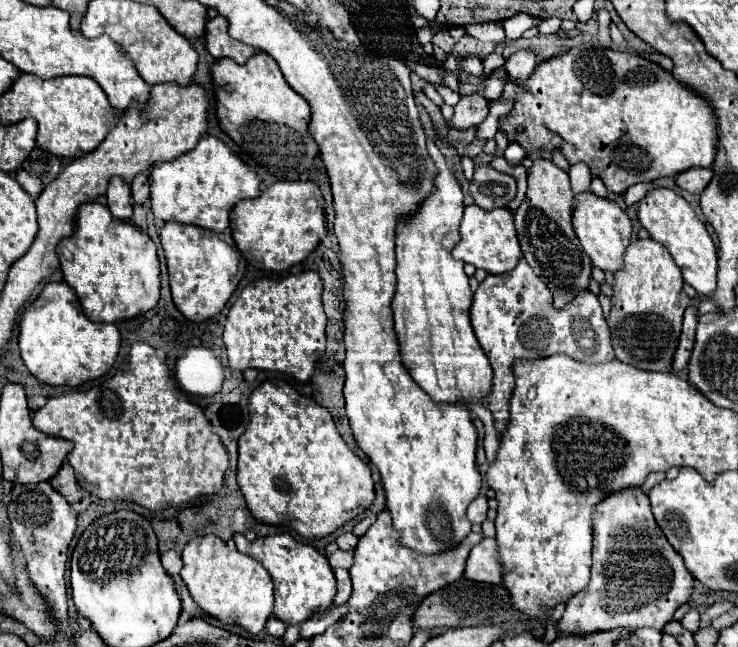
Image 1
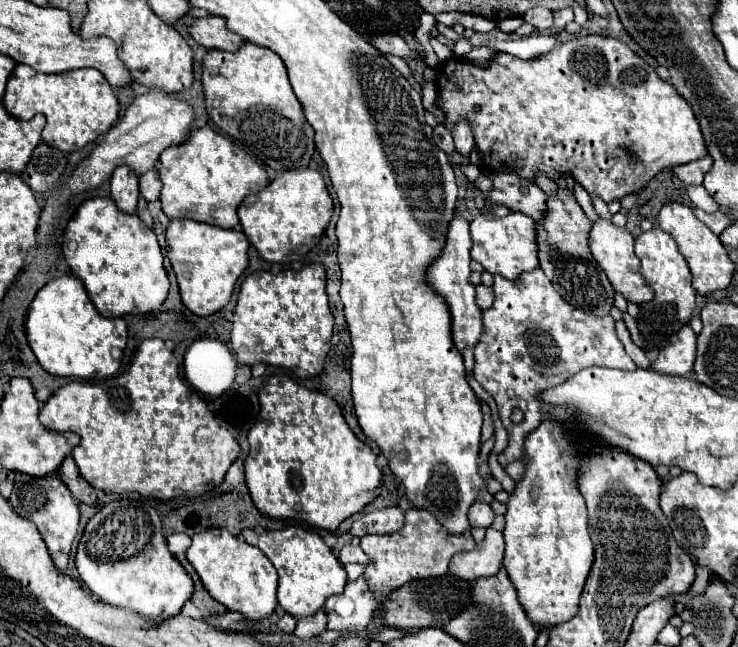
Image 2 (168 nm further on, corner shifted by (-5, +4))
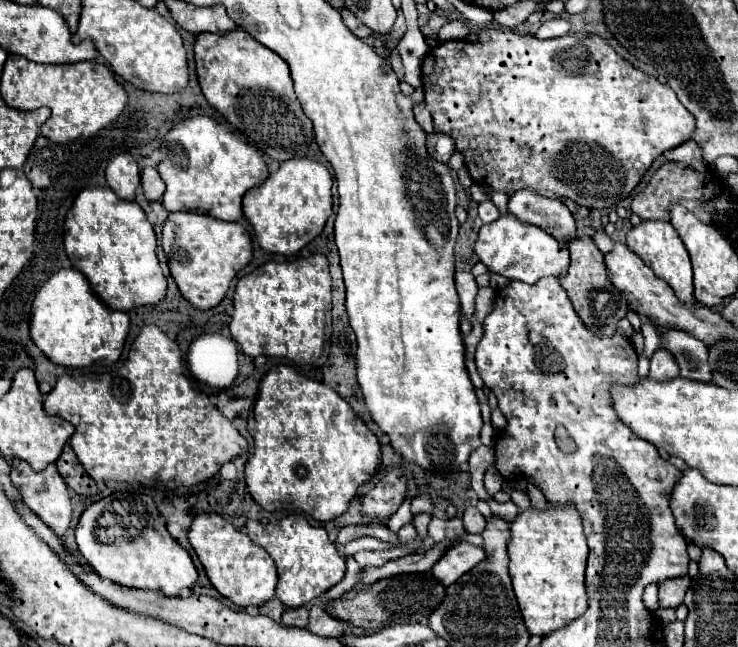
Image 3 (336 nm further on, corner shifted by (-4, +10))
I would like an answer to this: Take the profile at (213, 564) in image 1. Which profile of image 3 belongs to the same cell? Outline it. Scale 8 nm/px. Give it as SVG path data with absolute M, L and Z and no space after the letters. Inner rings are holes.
M212 512L198 514L190 526L188 540L198 554L198 560L202 562L212 586L236 606L262 606L274 596L278 582L274 560L258 544L254 544L246 532L236 530L222 516Z

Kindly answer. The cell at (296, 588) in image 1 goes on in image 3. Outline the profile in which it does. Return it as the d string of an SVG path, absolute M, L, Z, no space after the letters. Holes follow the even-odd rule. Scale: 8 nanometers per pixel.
M294 514L278 522L250 520L246 528L248 528L250 540L262 546L276 562L278 572L276 596L280 598L284 606L288 608L304 606L316 600L320 594L324 594L326 590L330 590L334 584L338 584L344 578L346 562L338 554L336 546L328 540L326 530L310 526L304 516Z

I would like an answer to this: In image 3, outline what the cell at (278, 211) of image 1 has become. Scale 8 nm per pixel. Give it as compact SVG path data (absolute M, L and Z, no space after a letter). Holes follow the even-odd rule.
M292 158L284 162L278 172L270 174L264 180L262 186L248 190L244 196L244 216L254 226L256 240L266 252L296 254L324 230L324 224L330 214L332 214L332 176L324 164L310 158Z

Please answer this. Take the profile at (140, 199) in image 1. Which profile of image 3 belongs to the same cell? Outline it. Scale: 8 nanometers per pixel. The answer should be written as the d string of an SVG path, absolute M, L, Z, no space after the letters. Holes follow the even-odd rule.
M144 168L142 170L142 188L144 188L144 196L148 200L160 200L164 194L164 180L160 178L156 168Z

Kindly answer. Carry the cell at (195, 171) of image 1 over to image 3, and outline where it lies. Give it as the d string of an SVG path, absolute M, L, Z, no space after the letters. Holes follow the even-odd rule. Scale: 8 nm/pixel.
M194 116L180 124L176 124L160 144L162 160L158 164L158 172L162 180L166 182L166 192L162 196L162 204L168 212L202 212L214 218L222 218L226 222L236 222L242 218L242 196L250 190L260 186L268 178L268 168L262 152L258 152L254 146L250 146L247 138L234 130L227 123L216 122L210 116Z

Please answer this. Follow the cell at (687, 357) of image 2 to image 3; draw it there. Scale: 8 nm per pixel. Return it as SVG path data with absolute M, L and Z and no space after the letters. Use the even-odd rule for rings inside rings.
M658 348L656 352L654 352L654 356L652 356L652 360L650 360L650 378L652 380L658 380L658 382L662 382L662 380L672 380L672 378L676 378L678 376L678 366L676 366L676 362L672 362L674 358L672 356L666 356L666 354L662 354L662 352L666 352L664 348Z

